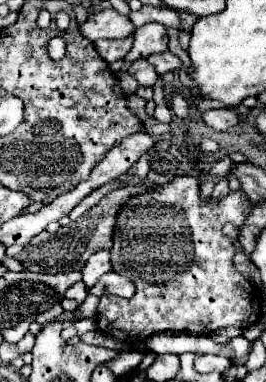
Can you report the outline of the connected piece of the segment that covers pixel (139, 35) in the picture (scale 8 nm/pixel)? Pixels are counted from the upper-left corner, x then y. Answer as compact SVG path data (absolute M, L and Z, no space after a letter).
M147 23L147 25L135 29L133 39L135 39L135 43L133 43L131 51L127 53L127 57L123 59L125 61L123 71L127 71L131 67L131 63L137 59L145 59L149 55L167 51L167 29L161 23Z

